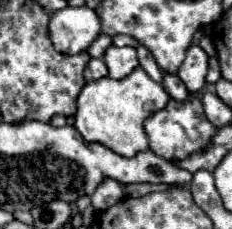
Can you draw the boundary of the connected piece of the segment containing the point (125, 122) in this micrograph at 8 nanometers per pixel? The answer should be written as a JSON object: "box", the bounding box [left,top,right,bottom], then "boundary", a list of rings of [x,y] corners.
{"box":[76,67,168,157],"boundary":[[[136,67],[128,77],[116,81],[112,77],[102,77],[86,83],[78,97],[76,129],[86,141],[96,141],[122,157],[134,157],[148,149],[148,137],[144,133],[144,121],[154,111],[160,111],[168,103],[168,93],[160,83],[154,83],[142,67]]]}

